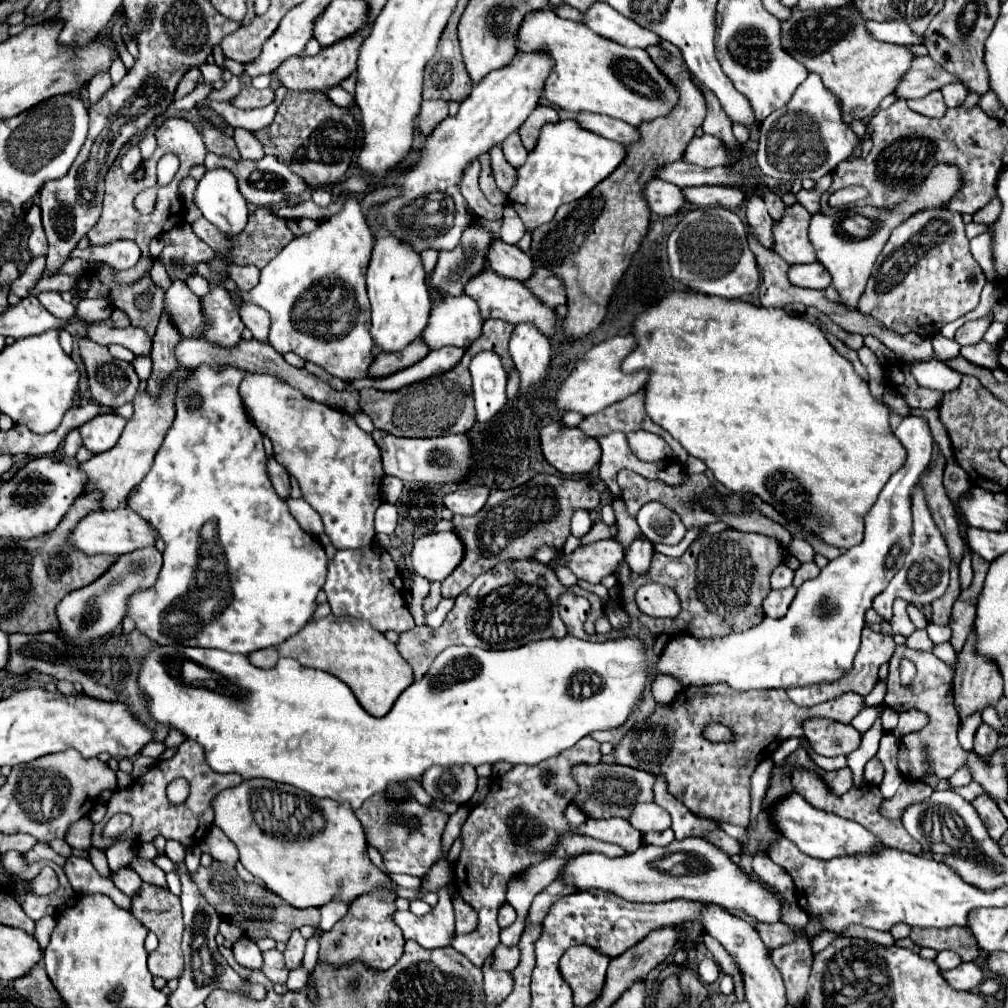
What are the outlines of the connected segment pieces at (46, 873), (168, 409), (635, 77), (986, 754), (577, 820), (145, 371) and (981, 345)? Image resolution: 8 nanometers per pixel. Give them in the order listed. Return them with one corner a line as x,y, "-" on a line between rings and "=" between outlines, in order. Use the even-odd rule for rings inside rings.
44,868
38,874
38,878
34,878
32,888
34,888
36,894
50,894
50,892
54,892
58,888
58,878
56,878
54,870
52,868
=
178,366
172,374
172,378
168,378
164,382
164,392
160,392
160,396
156,400
152,400
152,396
148,396
148,392
142,392
134,398
134,416
126,422
126,428
120,436
120,440
116,442
114,448
110,448
108,452
96,454
92,456
88,462
84,462
80,468
88,474
90,482
88,482
88,490
100,490
102,496
102,508
104,510
114,510
120,504
126,504
126,498
130,494
130,490
134,486
140,484
140,480
148,474
154,454
158,452
168,428
172,426
172,420
176,416
174,412
174,396
176,396
176,388
182,380
186,380
192,374
190,368
182,368
=
552,10
530,12
518,32
518,50
548,48
556,66
546,80
544,98
568,112
592,112
618,118
638,128
658,116
668,116
678,104
676,86
656,68
642,48
620,46
598,36
586,24
564,20
=
980,724
974,736
974,752
980,754
980,758
988,760
996,750
998,750
998,734
988,724
=
570,804
570,806
568,806
568,810
566,810
566,818
568,818
568,822
570,822
572,826
574,826
574,824
582,824
582,822
588,820
586,812
580,810
578,804
=
138,356
138,358
134,360
134,368
136,368
136,374
138,374
142,380
146,380
146,378
150,376
150,372
152,372
152,360
150,360
148,356
=
981,340
975,345
962,346
960,355
968,361
990,370
999,367
998,347

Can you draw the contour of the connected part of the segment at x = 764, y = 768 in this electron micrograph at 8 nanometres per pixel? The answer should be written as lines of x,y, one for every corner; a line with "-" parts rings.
768,758
764,762
758,764
758,768
754,770
752,774
752,820
754,816
760,812
760,804
762,804
762,798
766,794
766,788
768,788
768,782
770,782
770,774
772,774
772,766
774,762

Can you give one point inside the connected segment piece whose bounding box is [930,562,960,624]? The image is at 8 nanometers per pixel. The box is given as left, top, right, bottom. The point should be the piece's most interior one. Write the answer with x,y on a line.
942,608

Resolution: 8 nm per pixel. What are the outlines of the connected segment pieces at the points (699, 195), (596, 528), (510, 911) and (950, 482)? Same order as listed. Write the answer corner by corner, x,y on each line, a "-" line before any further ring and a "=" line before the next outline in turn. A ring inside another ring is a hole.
698,186
698,188
684,188
684,196
688,202
698,206
722,206
738,210
744,202
744,192
740,188
726,188
726,186
=
598,522
598,524
592,526
592,530
586,536
582,536
582,544
590,544
590,542
614,538
614,536
616,536
616,524
614,526
606,526
604,522
=
504,904
504,906
500,908
500,912
498,912
498,926
500,926
500,928
506,928
506,926
510,926
514,920
516,920
514,908
512,908
510,904
=
950,458
946,462
946,468
944,468
944,488
946,488
948,498
952,502
956,502
970,488
970,482
968,482
966,472
956,464
954,458

